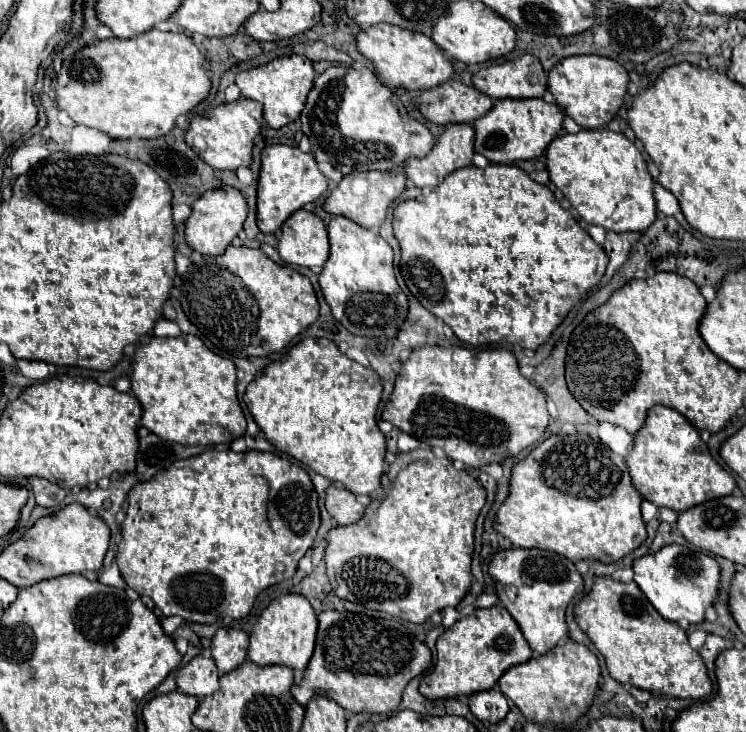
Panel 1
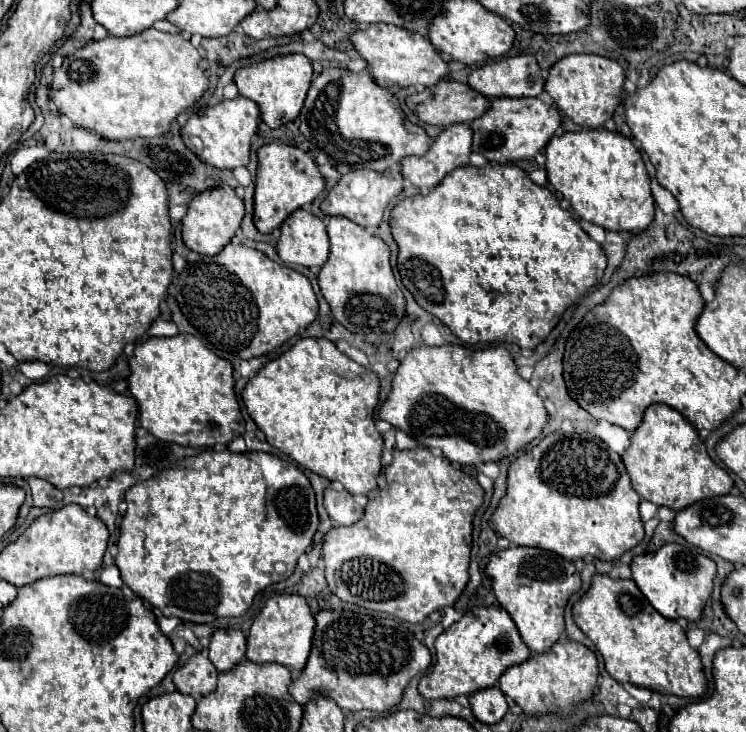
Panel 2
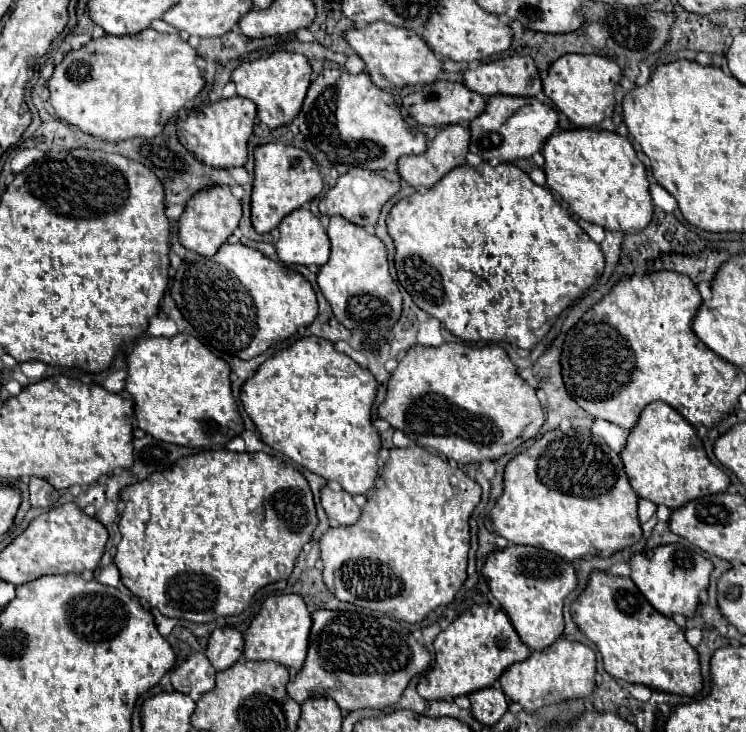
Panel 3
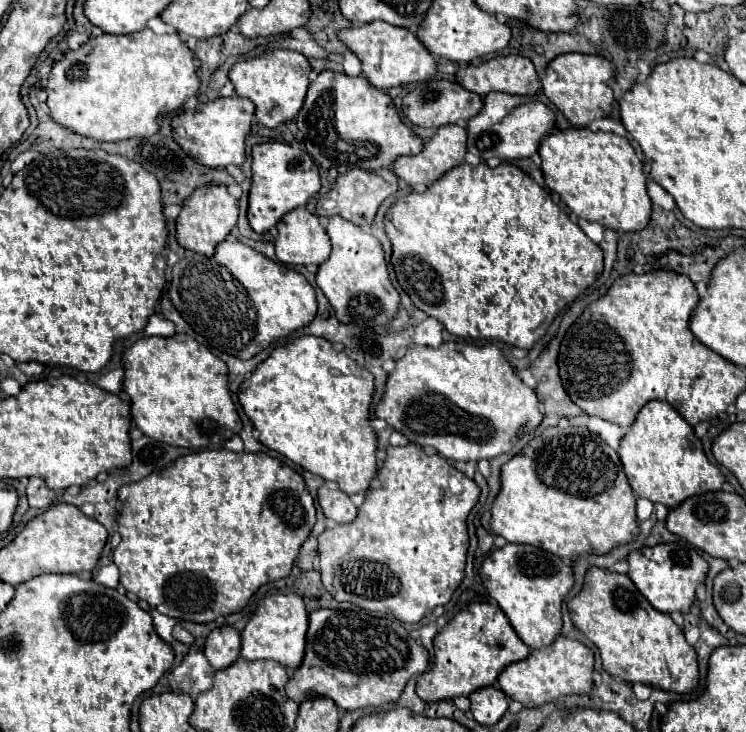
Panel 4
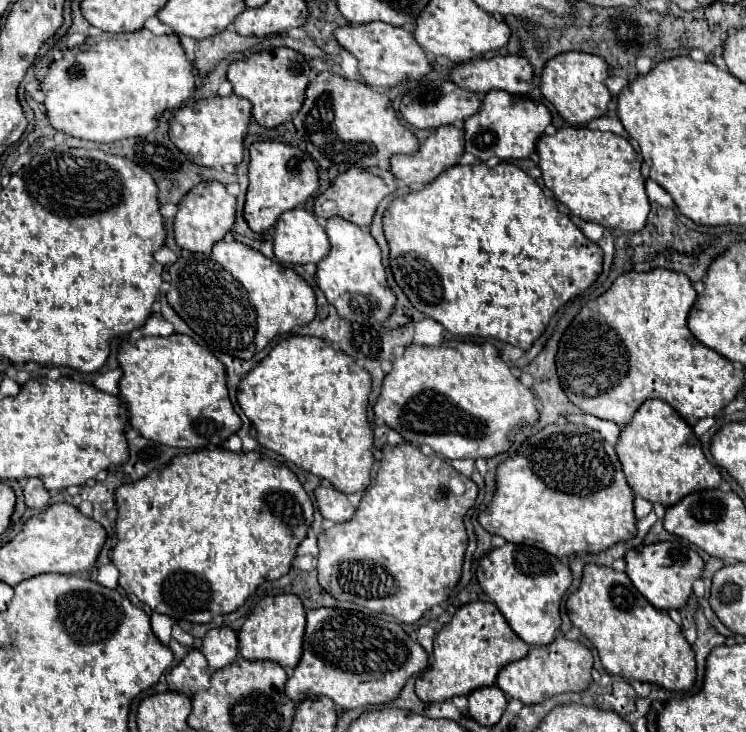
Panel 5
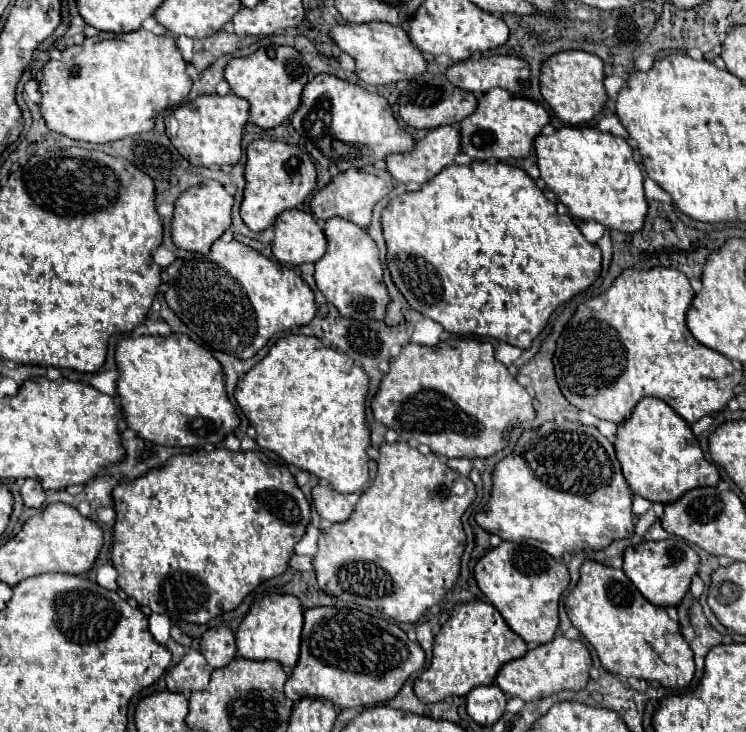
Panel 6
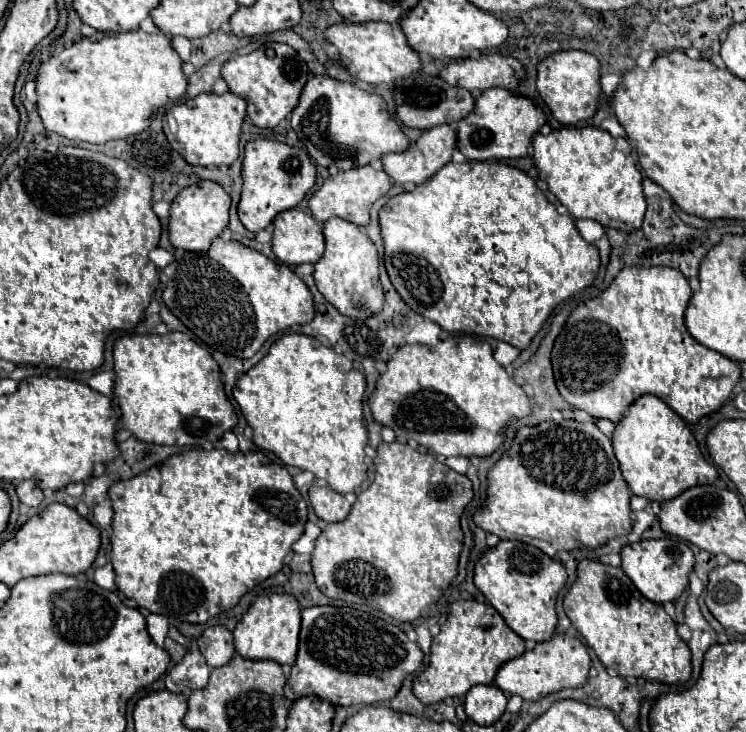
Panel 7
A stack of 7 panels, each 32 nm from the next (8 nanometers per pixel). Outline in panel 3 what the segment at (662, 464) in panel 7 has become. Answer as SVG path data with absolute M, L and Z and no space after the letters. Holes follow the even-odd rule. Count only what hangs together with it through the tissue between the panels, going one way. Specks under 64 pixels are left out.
M650 402L642 410L636 426L628 432L620 458L634 492L670 510L684 506L688 500L724 492L730 484L728 476L708 460L696 430L664 402Z

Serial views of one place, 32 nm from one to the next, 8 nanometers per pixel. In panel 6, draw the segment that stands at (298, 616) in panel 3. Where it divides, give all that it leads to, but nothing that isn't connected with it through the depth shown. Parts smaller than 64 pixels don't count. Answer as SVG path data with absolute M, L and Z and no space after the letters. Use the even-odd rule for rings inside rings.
M270 594L262 596L252 604L242 624L234 632L236 648L242 658L252 660L276 660L282 666L294 666L300 654L300 632L304 624L304 610L300 600L292 594Z

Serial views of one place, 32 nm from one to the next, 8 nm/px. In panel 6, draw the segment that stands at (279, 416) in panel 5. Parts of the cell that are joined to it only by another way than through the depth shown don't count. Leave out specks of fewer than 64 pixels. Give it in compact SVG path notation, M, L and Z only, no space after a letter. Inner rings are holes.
M290 334L280 338L270 352L246 372L234 390L234 398L256 430L256 444L264 450L276 452L286 464L298 466L316 478L324 478L340 494L360 492L368 482L368 454L370 430L366 426L366 394L368 376L354 364L350 356L324 346L318 338Z

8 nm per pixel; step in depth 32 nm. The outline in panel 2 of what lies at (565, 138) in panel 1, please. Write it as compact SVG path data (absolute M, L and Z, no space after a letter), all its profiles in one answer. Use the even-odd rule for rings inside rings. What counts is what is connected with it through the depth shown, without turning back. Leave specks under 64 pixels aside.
M604 128L596 130L578 130L578 132L562 132L560 136L552 136L550 142L544 148L546 156L546 174L548 184L552 184L564 200L570 202L572 210L592 222L602 226L604 230L624 230L624 232L640 232L644 230L652 218L654 218L654 200L650 192L650 178L646 172L646 166L642 162L640 152L634 148L634 144L622 136L620 132L610 132Z

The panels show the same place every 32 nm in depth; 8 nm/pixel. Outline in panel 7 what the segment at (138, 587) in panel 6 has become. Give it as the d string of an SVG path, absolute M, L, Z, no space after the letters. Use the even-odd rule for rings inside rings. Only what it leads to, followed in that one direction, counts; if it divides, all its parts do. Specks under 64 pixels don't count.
M193 448L190 452L172 454L162 464L152 466L150 470L140 472L130 480L114 482L110 486L110 490L108 490L108 498L110 498L112 510L114 510L112 534L110 534L110 544L112 544L110 562L112 562L114 572L116 572L116 588L126 598L134 600L140 608L146 608L148 612L154 612L154 614L162 614L162 616L170 618L172 622L182 620L182 622L192 622L192 624L204 624L208 618L218 616L220 612L234 608L238 604L238 600L248 590L252 590L258 582L262 582L268 576L272 576L272 574L282 570L284 558L292 552L292 544L302 536L304 524L308 520L308 506L302 500L302 496L296 490L296 486L292 484L292 478L288 474L288 470L284 466L280 466L280 464L258 462L258 452L246 452L244 454L244 452L228 452L228 450L216 450L216 448L214 450Z

